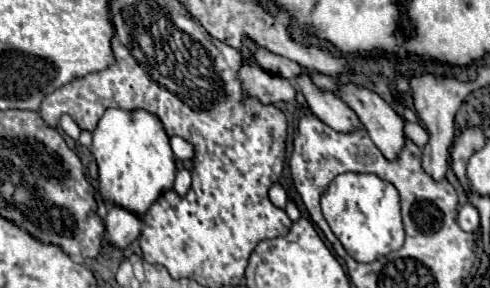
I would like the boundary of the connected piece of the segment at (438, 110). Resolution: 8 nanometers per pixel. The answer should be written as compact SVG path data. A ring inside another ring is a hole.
M435 74L411 76L409 84L411 84L415 112L429 134L429 142L423 146L423 170L435 176L435 180L441 180L445 178L445 172L449 168L449 150L451 150L451 140L455 138L453 116L461 106L461 102L465 100L465 96L473 90L473 86L471 82L461 82L461 80L455 80L453 76L435 76Z

